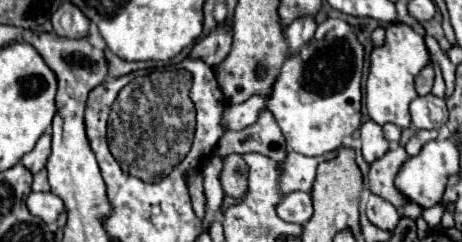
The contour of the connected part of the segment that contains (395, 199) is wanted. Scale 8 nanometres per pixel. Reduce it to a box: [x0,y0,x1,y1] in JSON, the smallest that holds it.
[369,144,407,210]

